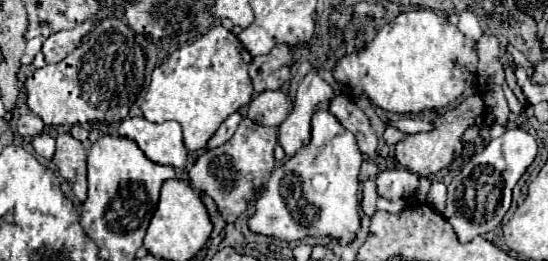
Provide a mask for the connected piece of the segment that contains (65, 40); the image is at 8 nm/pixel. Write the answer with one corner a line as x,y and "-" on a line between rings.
93,19
77,25
75,29
59,31
59,33
47,37
45,43
43,43
43,49
41,49
43,55
45,55
45,61
47,63
63,61
81,43
81,39
91,31
91,27
93,27

